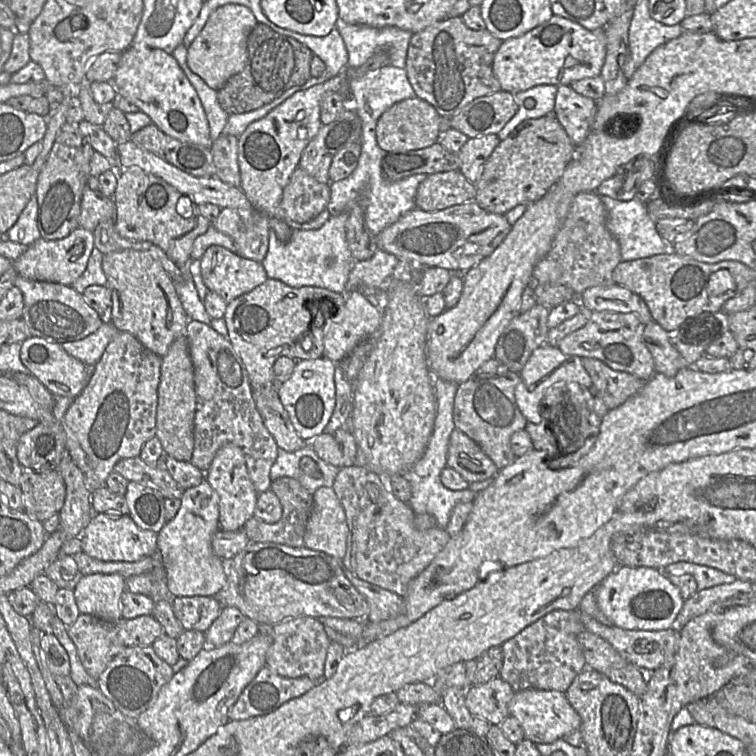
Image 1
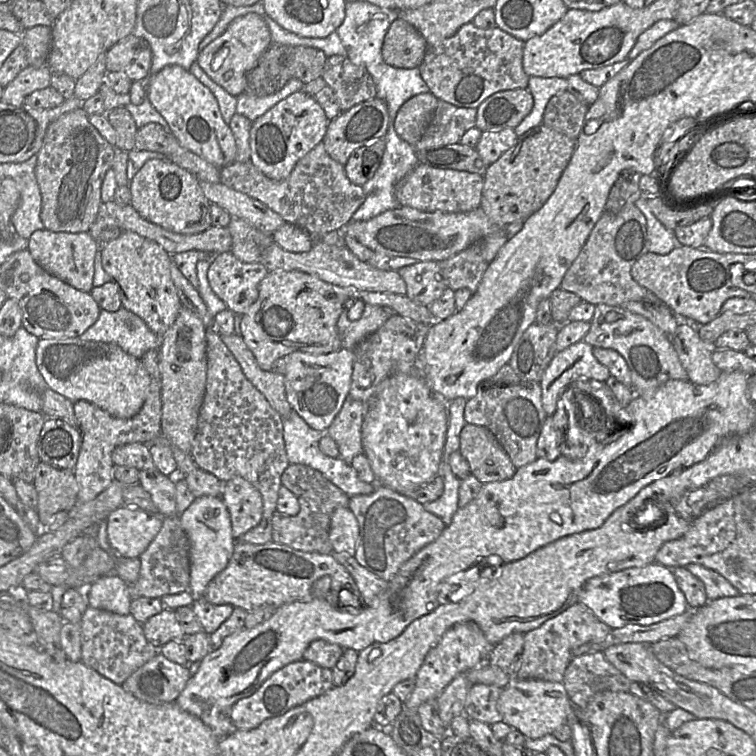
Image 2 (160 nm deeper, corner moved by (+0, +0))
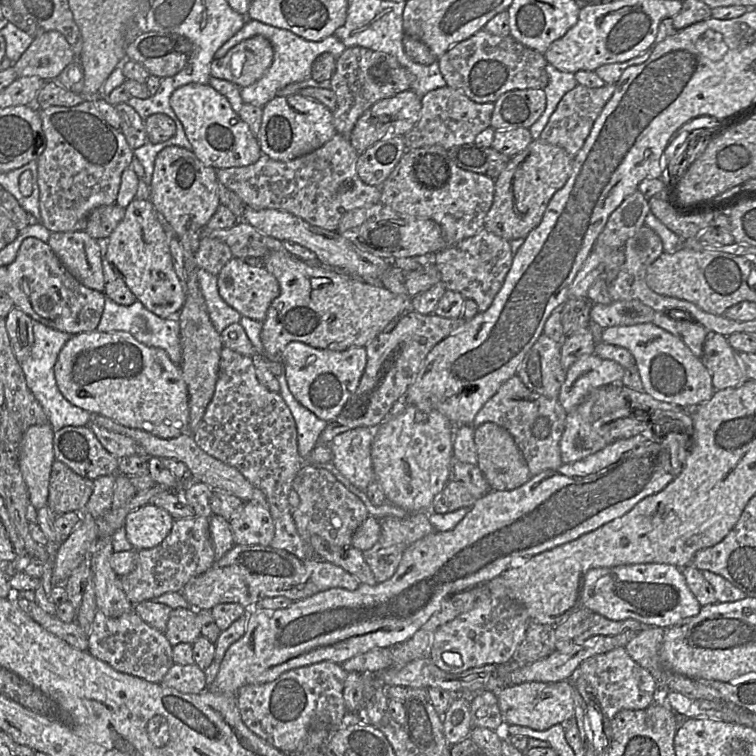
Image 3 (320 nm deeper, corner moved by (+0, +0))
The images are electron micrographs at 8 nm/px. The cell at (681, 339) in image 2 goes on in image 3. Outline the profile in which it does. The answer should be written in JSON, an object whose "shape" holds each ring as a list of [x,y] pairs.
{"shape":[[[708,333],[700,360],[712,376],[715,391],[735,388],[748,380],[744,363],[726,336]]]}

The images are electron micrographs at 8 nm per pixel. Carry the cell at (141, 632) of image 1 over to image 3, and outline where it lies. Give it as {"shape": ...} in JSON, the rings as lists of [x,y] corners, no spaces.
{"shape":[[[175,608],[171,611],[164,635],[172,646],[180,643],[193,644],[201,636],[197,610]]]}

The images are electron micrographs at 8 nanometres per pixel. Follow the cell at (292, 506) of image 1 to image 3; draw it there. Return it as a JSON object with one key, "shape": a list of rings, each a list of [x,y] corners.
{"shape":[[[304,463],[292,488],[298,493],[300,504],[292,509],[291,515],[300,537],[309,544],[311,536],[317,535],[331,545],[348,547],[356,529],[370,516],[361,499],[327,469]]]}

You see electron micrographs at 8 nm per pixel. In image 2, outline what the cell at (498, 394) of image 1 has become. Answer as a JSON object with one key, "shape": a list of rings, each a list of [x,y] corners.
{"shape":[[[513,376],[498,386],[501,387],[481,387],[480,384],[478,393],[466,401],[464,419],[467,424],[483,426],[491,431],[518,469],[538,459],[537,441],[548,415],[542,406],[539,383]]]}

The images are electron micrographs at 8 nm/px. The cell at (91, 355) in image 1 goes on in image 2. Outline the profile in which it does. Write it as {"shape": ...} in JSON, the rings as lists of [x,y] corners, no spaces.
{"shape":[[[121,307],[116,312],[101,309],[98,320],[79,339],[113,343],[140,359],[147,351],[160,349],[162,337],[151,331],[141,318]]]}

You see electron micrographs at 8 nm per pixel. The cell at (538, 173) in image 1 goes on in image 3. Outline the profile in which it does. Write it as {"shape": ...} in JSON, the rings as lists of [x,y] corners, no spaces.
{"shape":[[[541,138],[533,139],[525,150],[510,158],[495,179],[493,203],[485,217],[485,228],[508,241],[525,238],[541,222],[552,196],[568,180],[573,161],[574,157],[562,148]]]}

